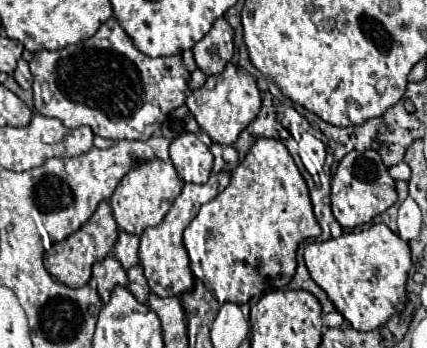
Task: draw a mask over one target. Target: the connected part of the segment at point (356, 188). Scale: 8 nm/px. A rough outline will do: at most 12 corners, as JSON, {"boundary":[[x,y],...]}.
{"boundary":[[374,149],[352,151],[332,179],[344,229],[384,213],[398,195]]}

